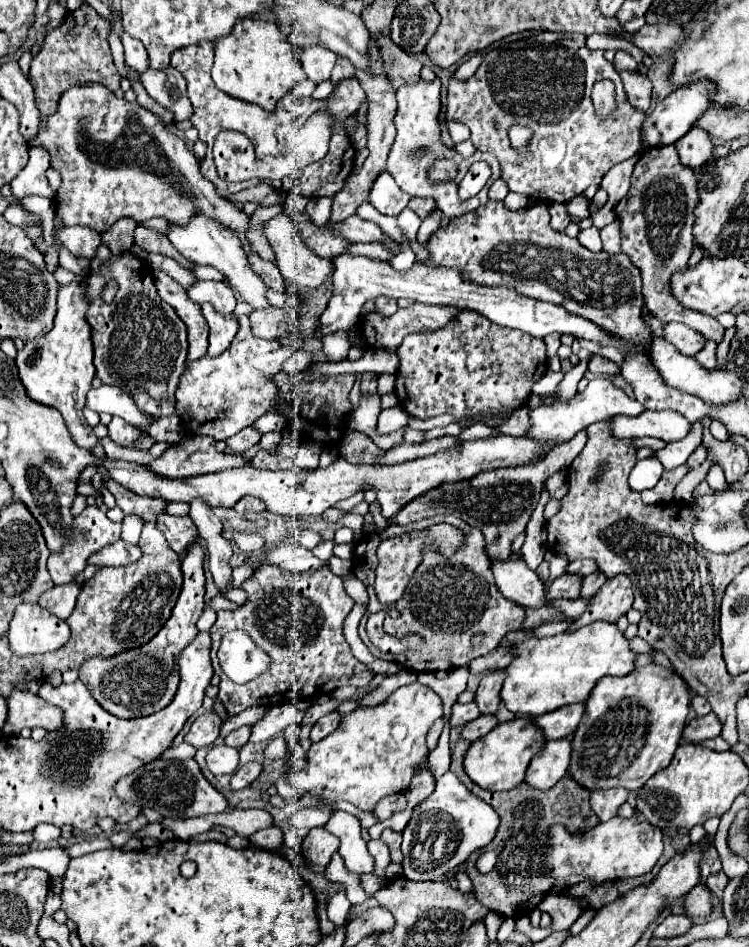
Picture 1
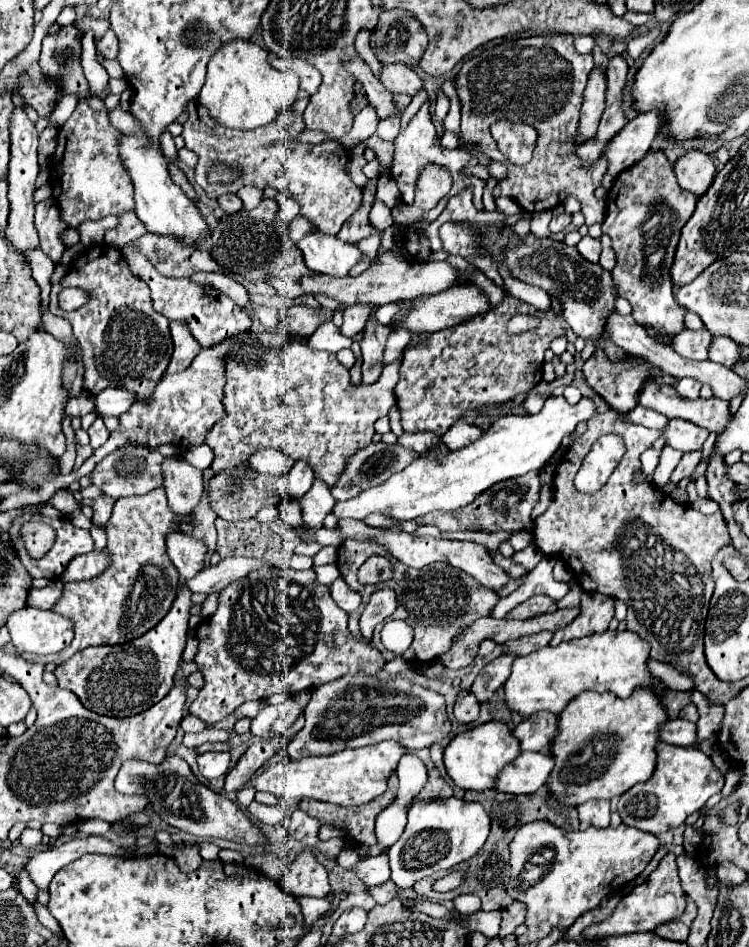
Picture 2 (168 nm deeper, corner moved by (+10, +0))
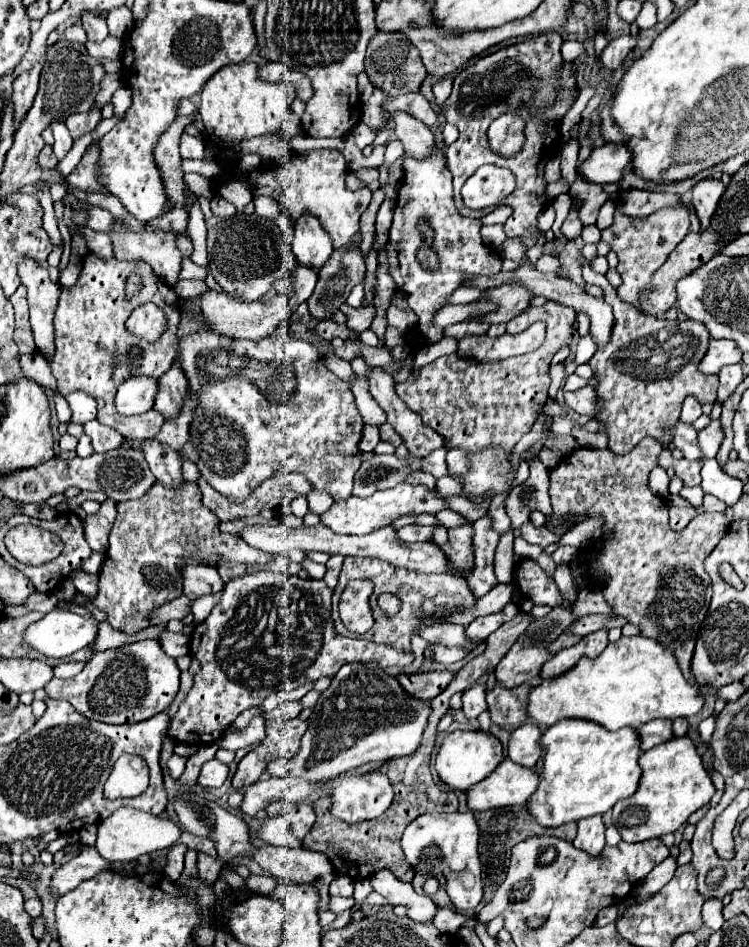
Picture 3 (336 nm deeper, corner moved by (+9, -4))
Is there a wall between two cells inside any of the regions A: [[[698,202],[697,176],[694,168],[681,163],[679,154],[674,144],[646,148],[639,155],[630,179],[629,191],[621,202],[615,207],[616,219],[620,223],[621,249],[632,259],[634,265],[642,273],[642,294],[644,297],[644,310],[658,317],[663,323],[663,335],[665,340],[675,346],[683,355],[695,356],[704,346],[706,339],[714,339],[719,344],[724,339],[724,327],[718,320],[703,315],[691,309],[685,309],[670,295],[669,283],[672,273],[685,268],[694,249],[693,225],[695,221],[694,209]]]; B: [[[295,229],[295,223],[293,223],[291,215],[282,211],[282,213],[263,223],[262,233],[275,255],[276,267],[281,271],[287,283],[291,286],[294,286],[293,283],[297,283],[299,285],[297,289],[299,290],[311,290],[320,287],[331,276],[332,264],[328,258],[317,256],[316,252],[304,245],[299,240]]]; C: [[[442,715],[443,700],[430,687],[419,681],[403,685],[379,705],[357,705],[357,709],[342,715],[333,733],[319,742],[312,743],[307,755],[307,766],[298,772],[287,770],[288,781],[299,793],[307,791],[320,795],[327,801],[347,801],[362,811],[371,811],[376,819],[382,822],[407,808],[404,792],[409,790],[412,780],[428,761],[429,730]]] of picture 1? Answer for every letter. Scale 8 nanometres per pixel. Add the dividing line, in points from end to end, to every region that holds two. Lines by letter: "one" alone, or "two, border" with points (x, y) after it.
A: two, border (665, 324), (670, 321), (680, 322), (700, 332), (706, 338)
B: one
C: two, border (403, 792), (395, 792), (385, 796), (372, 811)

